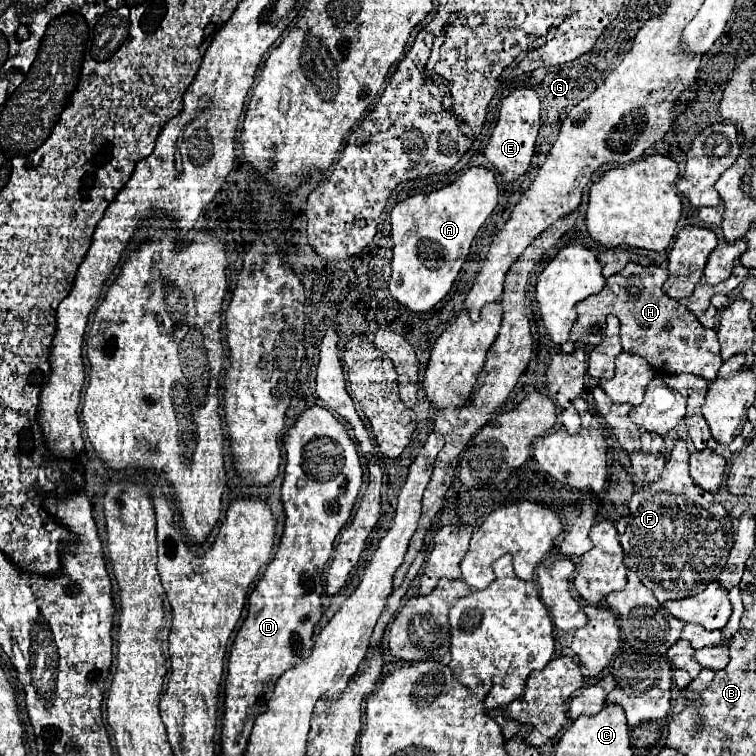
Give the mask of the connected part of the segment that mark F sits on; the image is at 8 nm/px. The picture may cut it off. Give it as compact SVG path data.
M685 441L675 443L663 475L633 495L621 547L625 565L637 571L641 581L651 591L657 591L657 587L669 591L673 599L681 599L681 595L689 597L693 591L701 593L711 581L717 581L733 547L733 525L723 505L689 477Z

